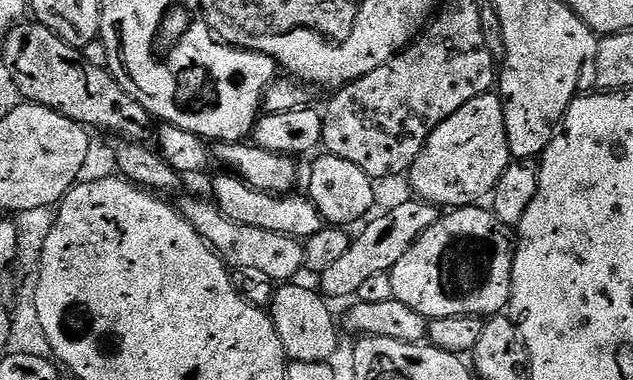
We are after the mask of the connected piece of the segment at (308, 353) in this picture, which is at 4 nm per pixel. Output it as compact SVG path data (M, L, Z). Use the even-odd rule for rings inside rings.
M288 281L277 286L272 298L270 318L284 346L284 354L291 362L327 363L333 358L331 355L340 343L340 335L336 332L337 316L336 319L332 316L328 306L329 300L319 290L311 291L310 288L303 287L300 281Z

